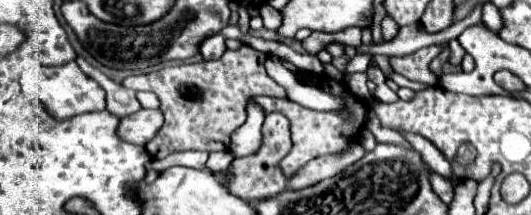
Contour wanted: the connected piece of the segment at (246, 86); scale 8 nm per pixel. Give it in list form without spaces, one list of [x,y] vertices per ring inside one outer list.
[[[241,45],[235,51],[225,51],[217,61],[201,61],[191,65],[165,67],[157,73],[131,75],[123,81],[125,87],[133,91],[153,91],[161,101],[161,113],[165,115],[165,125],[157,135],[145,145],[153,159],[163,159],[175,151],[227,151],[231,133],[245,123],[245,105],[249,97],[271,95],[287,98],[281,89],[265,73],[265,53]]]

